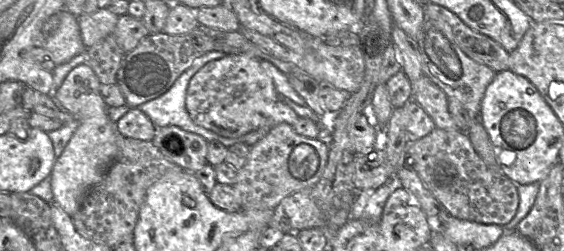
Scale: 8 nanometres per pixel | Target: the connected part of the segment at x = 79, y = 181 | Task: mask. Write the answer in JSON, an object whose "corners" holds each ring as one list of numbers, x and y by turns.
{"corners":[[80,64,73,68,54,94,58,108,64,108,79,122,61,156,52,168,51,189,53,202,71,217,79,210,89,190,99,183,115,161,118,147,116,144,116,124,109,118,100,91,100,81,92,68]]}

